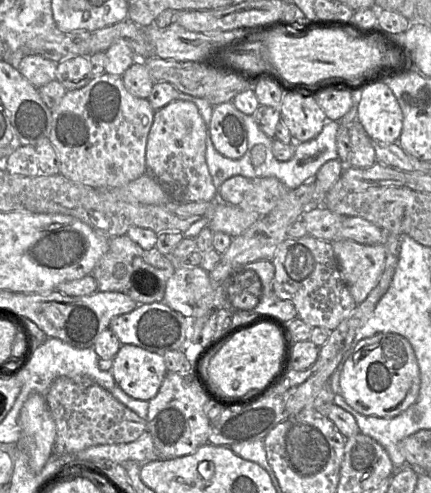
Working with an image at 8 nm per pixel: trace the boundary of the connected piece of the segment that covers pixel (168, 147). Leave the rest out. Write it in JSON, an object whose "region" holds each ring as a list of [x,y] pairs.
{"region":[[[174,100],[155,111],[146,145],[147,172],[168,193],[171,201],[176,202],[212,202],[217,198],[218,190],[210,175],[206,162],[206,124],[195,104]]]}

